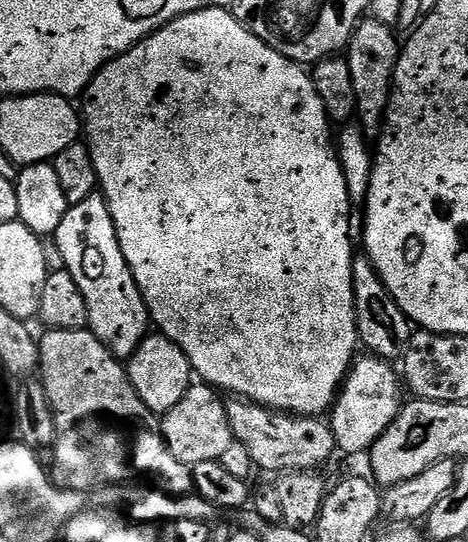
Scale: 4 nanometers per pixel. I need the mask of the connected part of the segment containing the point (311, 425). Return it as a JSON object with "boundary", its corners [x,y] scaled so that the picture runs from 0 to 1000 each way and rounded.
{"boundary":[[[521,736],[491,738],[481,756],[489,768],[498,812],[519,817],[519,825],[536,832],[536,847],[551,867],[568,865],[590,876],[643,876],[654,869],[684,867],[677,863],[699,856],[712,836],[722,834],[705,779],[686,769],[637,769]]]}

